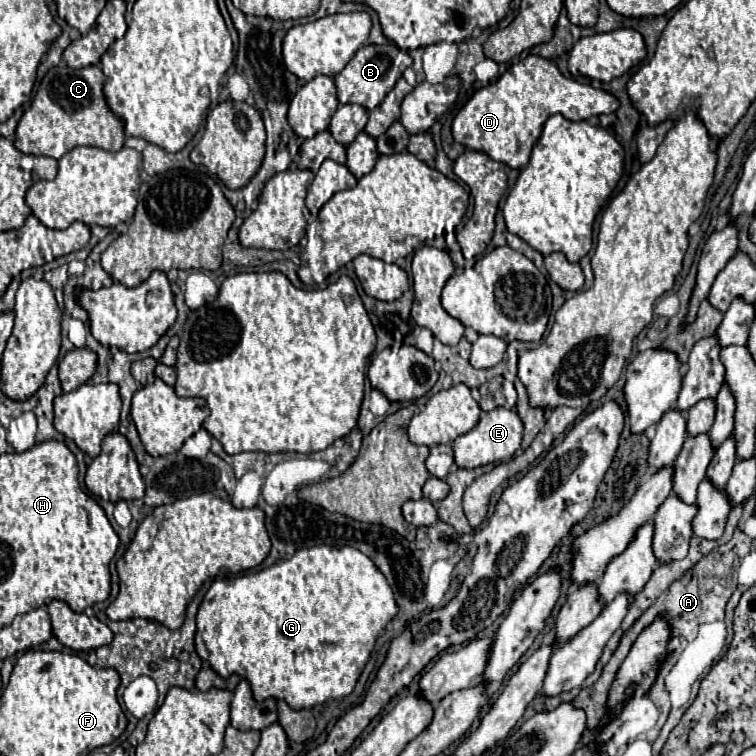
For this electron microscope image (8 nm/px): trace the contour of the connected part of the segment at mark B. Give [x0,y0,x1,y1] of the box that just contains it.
[334,43,412,111]

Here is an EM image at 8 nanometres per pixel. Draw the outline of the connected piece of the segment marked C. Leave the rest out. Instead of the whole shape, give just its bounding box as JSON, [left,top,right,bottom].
[16,65,124,159]

